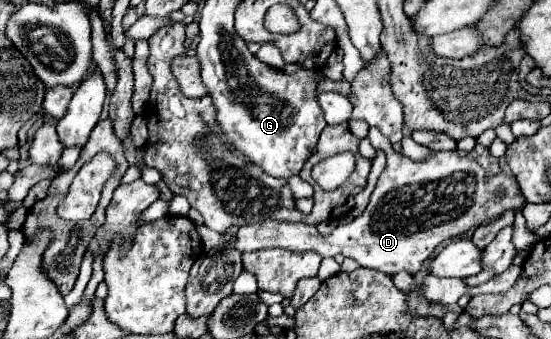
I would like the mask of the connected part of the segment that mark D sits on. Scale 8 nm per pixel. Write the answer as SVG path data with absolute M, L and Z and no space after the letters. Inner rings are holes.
M370 127L368 139L374 149L382 149L386 153L386 169L378 177L378 185L372 193L370 205L366 207L362 217L356 217L352 223L336 227L328 237L322 237L314 225L306 223L282 223L282 221L264 221L256 225L244 225L238 231L238 241L236 247L246 253L246 251L258 251L258 249L270 249L270 247L280 247L280 249L290 249L290 251L316 251L322 257L336 257L342 253L344 257L352 257L358 261L362 267L370 267L382 273L392 275L394 271L408 271L410 275L416 273L422 263L432 255L432 251L446 239L452 239L456 235L462 235L470 229L482 227L484 223L492 223L494 219L502 217L506 211L522 211L526 207L526 199L522 197L518 183L506 175L504 171L498 171L492 175L492 181L488 179L486 171L470 157L470 155L458 155L458 151L434 151L422 161L410 161L396 153L390 145L390 141L380 133L380 129ZM496 187L504 187L506 195L498 197Z

